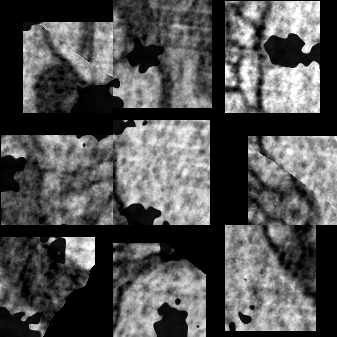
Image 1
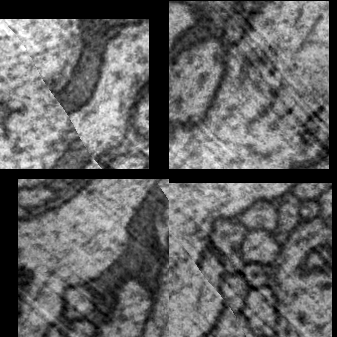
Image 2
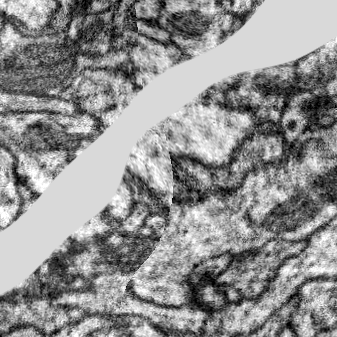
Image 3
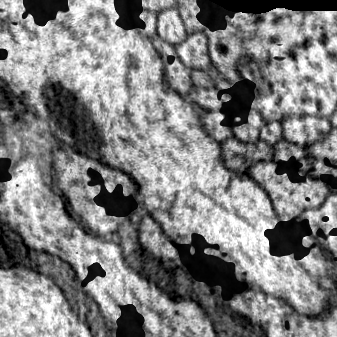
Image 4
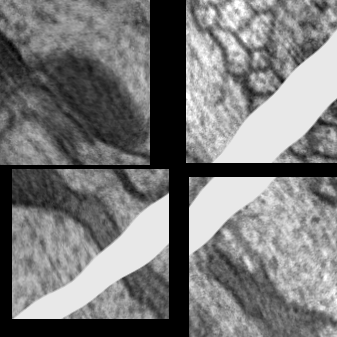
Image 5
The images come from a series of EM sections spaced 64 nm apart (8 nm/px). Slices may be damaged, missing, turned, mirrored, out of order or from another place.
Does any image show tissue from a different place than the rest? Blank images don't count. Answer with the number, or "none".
3

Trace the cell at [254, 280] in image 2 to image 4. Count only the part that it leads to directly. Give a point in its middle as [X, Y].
[272, 132]

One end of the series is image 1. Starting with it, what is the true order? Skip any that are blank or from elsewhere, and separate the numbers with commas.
1, 5, 4, 2

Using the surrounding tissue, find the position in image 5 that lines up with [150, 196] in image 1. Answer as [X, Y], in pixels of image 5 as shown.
[62, 245]

